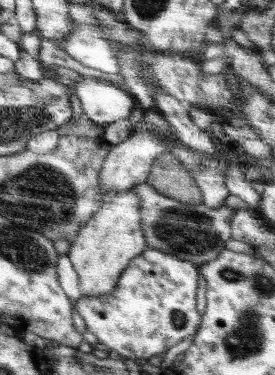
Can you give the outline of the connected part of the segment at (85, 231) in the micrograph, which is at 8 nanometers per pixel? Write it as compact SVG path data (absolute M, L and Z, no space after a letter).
M131 189L111 197L80 229L71 242L68 257L79 277L82 296L109 294L118 283L121 273L148 246L139 214L139 198Z

